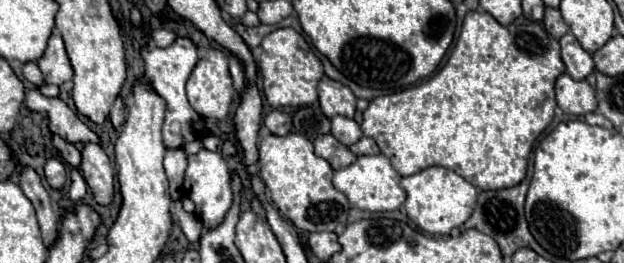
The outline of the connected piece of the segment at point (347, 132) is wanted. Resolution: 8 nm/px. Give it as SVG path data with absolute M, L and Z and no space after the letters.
M332 117L332 135L344 145L352 145L362 137L362 129L354 119Z

